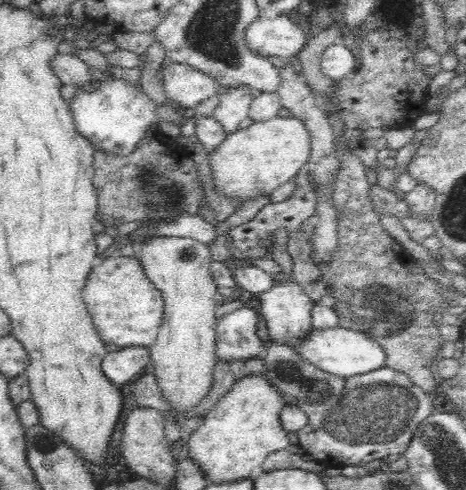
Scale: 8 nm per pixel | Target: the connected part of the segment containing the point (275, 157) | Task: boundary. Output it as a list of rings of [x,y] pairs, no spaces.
[[[280,117],[254,124],[228,134],[224,142],[208,154],[214,187],[231,200],[253,201],[268,196],[291,182],[310,160],[310,133],[304,121]]]

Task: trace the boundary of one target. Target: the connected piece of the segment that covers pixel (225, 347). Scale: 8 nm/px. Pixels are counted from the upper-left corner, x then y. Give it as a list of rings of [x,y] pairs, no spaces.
[[[244,307],[217,320],[216,362],[265,356],[265,347],[258,336],[258,314]]]

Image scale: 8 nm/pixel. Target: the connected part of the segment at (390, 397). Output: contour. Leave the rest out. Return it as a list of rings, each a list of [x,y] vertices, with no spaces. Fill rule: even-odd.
[[[378,368],[374,372],[366,372],[364,376],[350,376],[344,379],[344,392],[332,395],[316,404],[302,403],[300,408],[308,415],[308,426],[298,430],[298,444],[305,449],[305,453],[312,455],[314,461],[329,460],[336,466],[366,466],[376,459],[383,459],[394,454],[405,454],[408,444],[419,428],[434,412],[432,398],[421,388],[418,388],[402,372],[393,368]]]

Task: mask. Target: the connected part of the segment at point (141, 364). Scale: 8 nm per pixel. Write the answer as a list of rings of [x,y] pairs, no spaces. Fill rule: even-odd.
[[[125,347],[108,352],[102,361],[102,371],[112,384],[122,387],[140,374],[142,368],[150,366],[149,351],[144,347]]]

